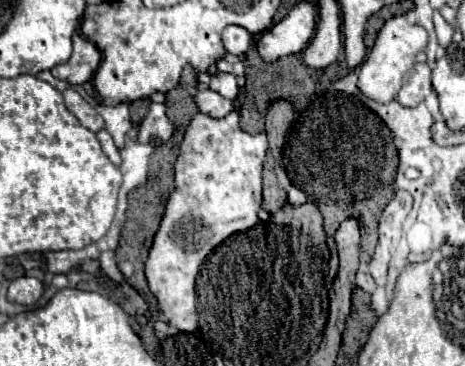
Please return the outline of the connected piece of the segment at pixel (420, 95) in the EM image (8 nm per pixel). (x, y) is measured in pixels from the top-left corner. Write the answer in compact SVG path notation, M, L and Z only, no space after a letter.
M416 63L406 79L404 85L396 97L398 103L402 103L404 107L416 107L418 103L422 103L426 99L426 95L432 93L432 83L430 83L430 67L426 63Z

